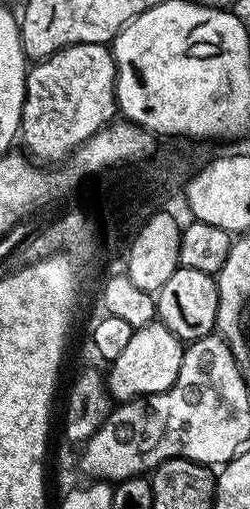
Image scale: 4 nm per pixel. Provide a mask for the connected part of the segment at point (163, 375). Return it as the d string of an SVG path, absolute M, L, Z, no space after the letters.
M153 323L139 326L130 335L130 344L122 350L122 355L107 366L106 380L113 402L123 403L166 391L178 379L185 348L185 342L164 325Z

